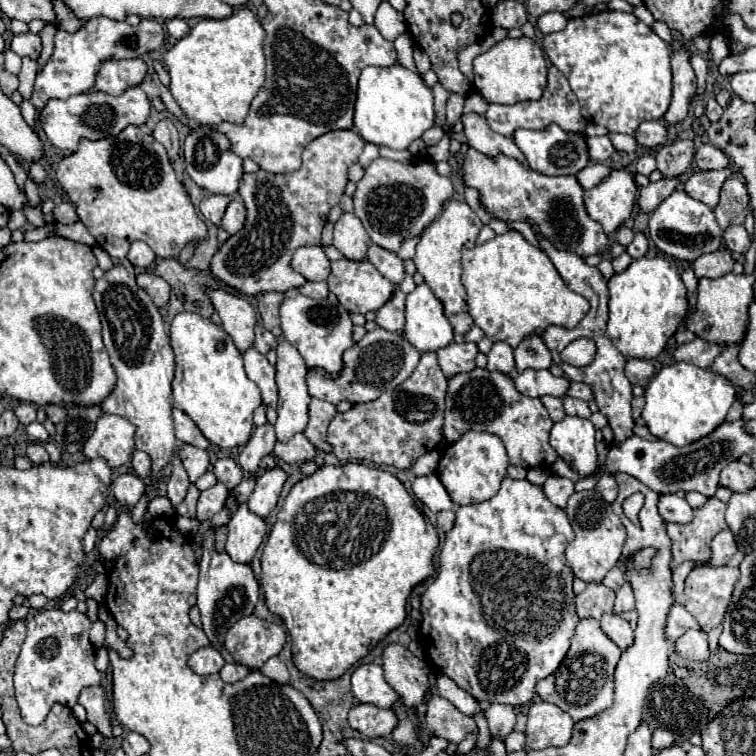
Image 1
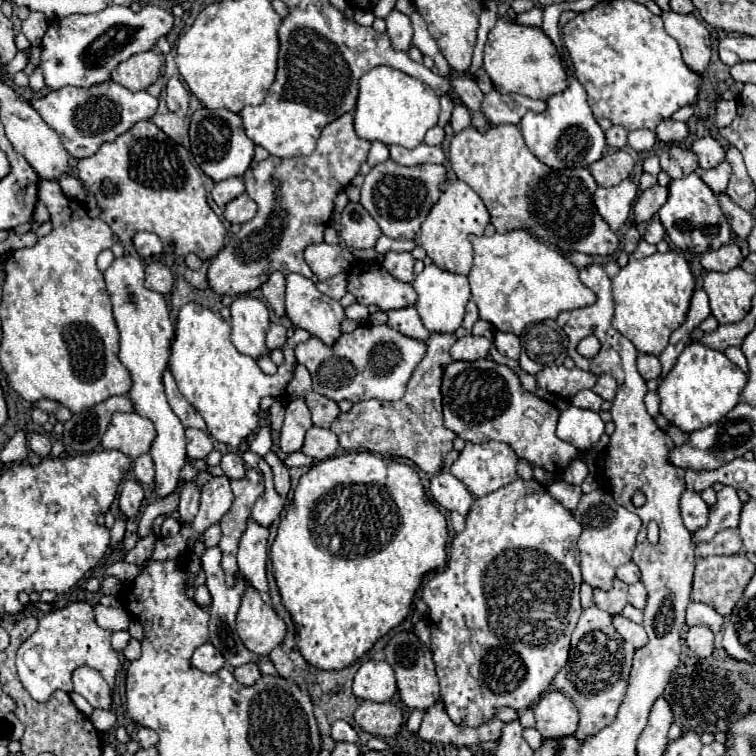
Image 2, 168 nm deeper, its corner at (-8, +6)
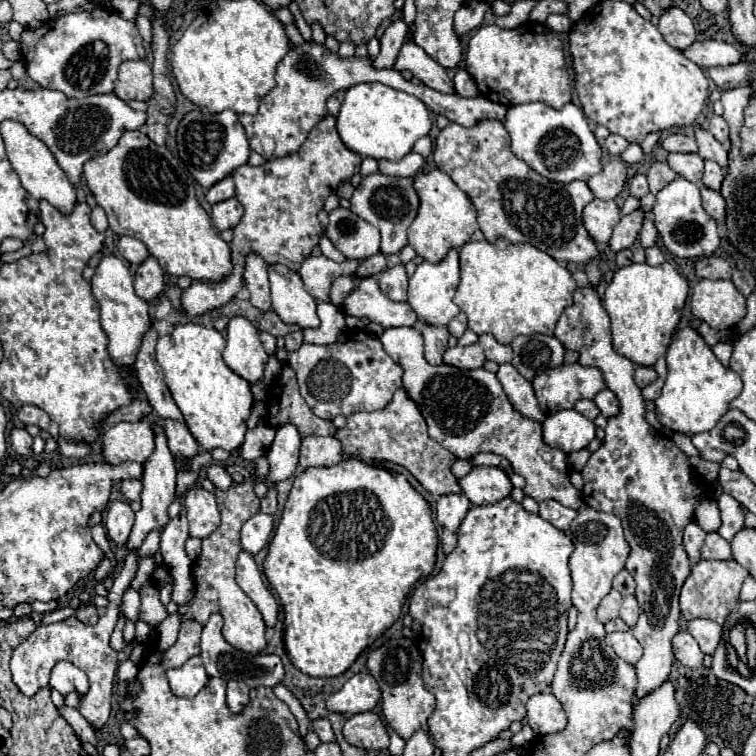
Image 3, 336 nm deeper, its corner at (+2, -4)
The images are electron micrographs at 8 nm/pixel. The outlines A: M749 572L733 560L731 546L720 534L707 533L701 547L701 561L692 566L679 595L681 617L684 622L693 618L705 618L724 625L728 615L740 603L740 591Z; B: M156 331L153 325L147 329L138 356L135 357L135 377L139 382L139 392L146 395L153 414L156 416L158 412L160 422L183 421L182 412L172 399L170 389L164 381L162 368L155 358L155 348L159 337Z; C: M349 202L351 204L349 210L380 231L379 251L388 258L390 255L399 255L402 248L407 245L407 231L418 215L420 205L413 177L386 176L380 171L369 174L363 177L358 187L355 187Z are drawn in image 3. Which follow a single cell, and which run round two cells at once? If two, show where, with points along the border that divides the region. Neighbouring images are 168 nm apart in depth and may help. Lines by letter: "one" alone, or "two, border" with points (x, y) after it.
A: two, border (732, 559), (705, 559), (701, 561)
B: one
C: one

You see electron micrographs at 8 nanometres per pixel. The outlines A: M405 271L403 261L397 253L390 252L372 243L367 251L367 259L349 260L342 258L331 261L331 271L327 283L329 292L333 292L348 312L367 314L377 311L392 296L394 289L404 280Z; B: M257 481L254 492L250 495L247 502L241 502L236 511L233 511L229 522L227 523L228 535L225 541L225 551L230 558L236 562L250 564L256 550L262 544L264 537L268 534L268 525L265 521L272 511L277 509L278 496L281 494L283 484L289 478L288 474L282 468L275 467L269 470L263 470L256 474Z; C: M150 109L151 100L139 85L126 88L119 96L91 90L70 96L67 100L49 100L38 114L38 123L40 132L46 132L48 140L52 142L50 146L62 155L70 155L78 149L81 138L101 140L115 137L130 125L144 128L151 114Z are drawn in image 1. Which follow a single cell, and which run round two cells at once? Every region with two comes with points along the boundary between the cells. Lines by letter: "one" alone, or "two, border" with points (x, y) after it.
A: two, border (366, 259), (385, 277), (397, 285)
B: two, border (247, 502), (247, 506), (264, 519)
C: one

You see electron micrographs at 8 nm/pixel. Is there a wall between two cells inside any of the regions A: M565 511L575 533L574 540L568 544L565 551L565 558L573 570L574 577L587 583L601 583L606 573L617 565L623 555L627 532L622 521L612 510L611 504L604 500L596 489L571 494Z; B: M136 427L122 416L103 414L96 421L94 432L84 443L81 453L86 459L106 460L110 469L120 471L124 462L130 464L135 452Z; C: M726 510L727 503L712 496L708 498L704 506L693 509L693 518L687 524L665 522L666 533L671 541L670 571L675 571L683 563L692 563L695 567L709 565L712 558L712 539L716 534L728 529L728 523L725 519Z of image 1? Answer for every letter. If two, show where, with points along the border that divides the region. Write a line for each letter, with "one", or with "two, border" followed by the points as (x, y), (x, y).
A: one
B: one
C: one

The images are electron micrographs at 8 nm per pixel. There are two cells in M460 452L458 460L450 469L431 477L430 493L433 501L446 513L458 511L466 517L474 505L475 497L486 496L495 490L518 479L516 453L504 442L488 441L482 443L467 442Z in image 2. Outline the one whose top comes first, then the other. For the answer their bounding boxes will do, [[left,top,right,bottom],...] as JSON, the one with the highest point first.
[[449,441,518,497],[429,469,475,517]]

